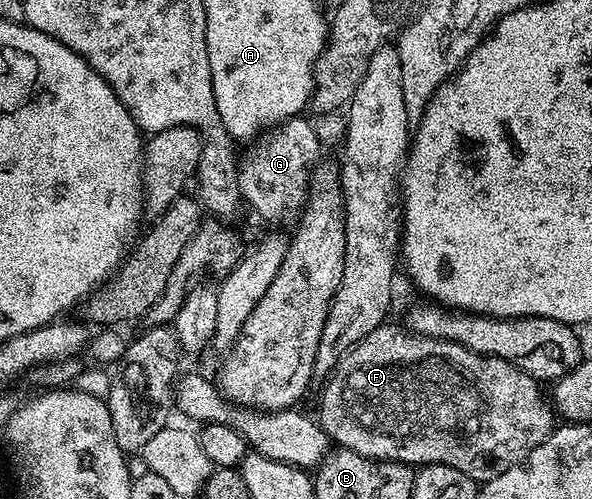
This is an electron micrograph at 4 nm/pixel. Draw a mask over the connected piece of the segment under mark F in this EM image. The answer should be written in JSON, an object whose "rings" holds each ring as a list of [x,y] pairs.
{"rings":[[[387,322],[381,328],[372,330],[372,334],[368,334],[355,348],[350,349],[344,367],[335,368],[325,384],[326,389],[323,390],[322,397],[318,400],[316,419],[322,425],[327,437],[337,447],[347,448],[356,454],[367,456],[370,460],[394,460],[397,464],[409,464],[411,466],[424,464],[452,466],[456,470],[468,474],[476,482],[485,482],[496,478],[514,464],[522,463],[526,455],[536,446],[540,446],[540,442],[544,442],[544,438],[548,438],[556,427],[556,413],[551,401],[547,397],[546,400],[542,397],[542,392],[538,389],[541,388],[539,381],[534,380],[515,364],[509,364],[504,362],[502,358],[495,356],[481,356],[464,346],[460,346],[455,340],[433,340],[427,336],[416,336],[405,327],[399,326],[397,328],[393,322]]]}

